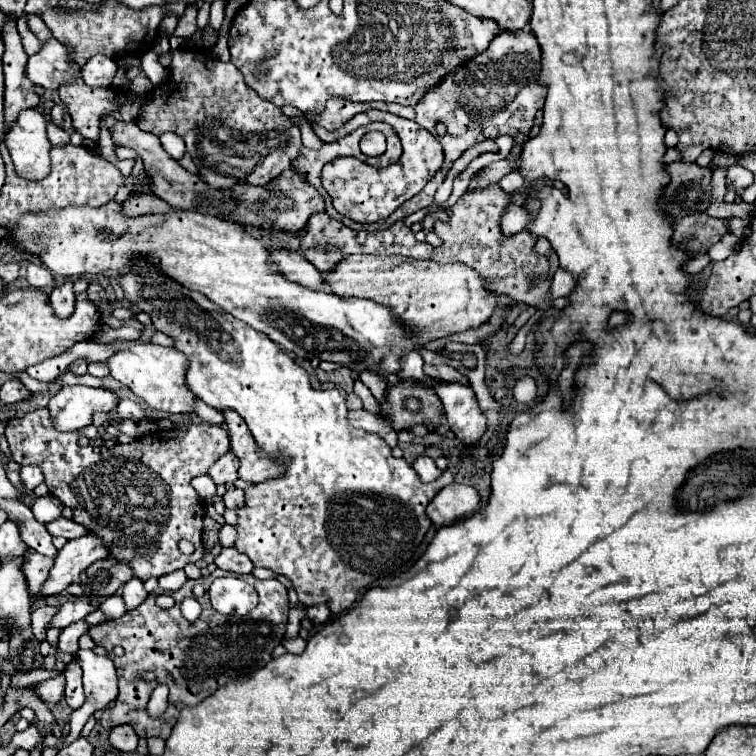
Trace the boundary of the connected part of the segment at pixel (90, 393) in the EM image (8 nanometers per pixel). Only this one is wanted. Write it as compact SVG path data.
M84 385L62 387L48 403L50 419L58 431L78 431L92 425L96 411L112 411L118 397L110 389L94 389Z

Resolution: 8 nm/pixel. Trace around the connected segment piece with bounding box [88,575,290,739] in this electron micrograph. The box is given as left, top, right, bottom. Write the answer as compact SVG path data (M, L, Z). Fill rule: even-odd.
M238 575L238 577L252 579L252 587L260 595L260 603L244 617L218 613L210 605L208 593L204 593L202 597L198 597L198 603L202 605L200 617L196 621L186 621L180 613L180 601L192 597L192 581L188 581L182 587L184 597L180 597L182 591L172 593L172 597L176 599L176 605L172 609L156 607L154 603L156 595L148 595L148 599L140 607L126 611L124 617L114 621L104 621L88 629L96 645L106 647L110 657L114 655L112 649L116 645L124 649L122 657L112 657L120 679L120 693L114 705L104 709L100 715L100 723L104 729L112 729L118 725L132 725L138 737L168 739L184 707L198 705L200 701L210 697L218 687L226 685L230 679L250 675L252 671L262 669L272 659L274 647L282 643L286 633L284 629L290 609L286 587L278 579L260 581L254 575ZM144 671L154 671L158 679L152 683L140 679L138 673ZM158 683L168 683L170 695L168 695L168 709L160 719L154 719L148 715L146 705Z

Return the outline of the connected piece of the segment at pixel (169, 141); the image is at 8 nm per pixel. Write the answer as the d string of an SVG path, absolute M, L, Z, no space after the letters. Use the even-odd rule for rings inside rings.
M162 133L159 138L166 153L170 153L170 157L180 159L180 155L184 155L184 141L182 141L182 137L178 137L176 133Z

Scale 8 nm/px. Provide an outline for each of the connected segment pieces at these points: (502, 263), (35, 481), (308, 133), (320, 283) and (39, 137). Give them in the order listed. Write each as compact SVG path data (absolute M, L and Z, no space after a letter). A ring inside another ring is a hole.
M490 185L474 193L464 193L458 199L458 203L448 209L448 221L434 223L434 233L442 239L442 245L432 251L430 259L442 265L444 263L468 265L486 281L486 289L490 289L492 293L498 295L504 293L516 299L518 303L526 303L538 309L548 309L550 299L546 297L548 297L550 281L544 277L532 279L534 273L548 271L548 259L532 253L536 239L528 231L522 231L514 237L502 237L500 217L504 215L508 203L510 203L510 195L504 193L498 185ZM532 285L536 285L536 289L532 289Z
M34 465L22 467L20 477L22 477L22 493L24 495L32 495L32 491L44 481L44 475L42 475L40 467L34 467Z
M304 119L301 123L301 138L303 146L311 149L320 149L325 144L316 136L308 121Z
M270 251L270 263L276 265L278 273L282 273L286 279L308 287L312 291L324 291L326 283L322 273L302 257L302 253L296 251Z
M36 109L22 111L6 133L4 143L22 179L42 181L50 175L52 145L46 135L46 119L42 113Z

